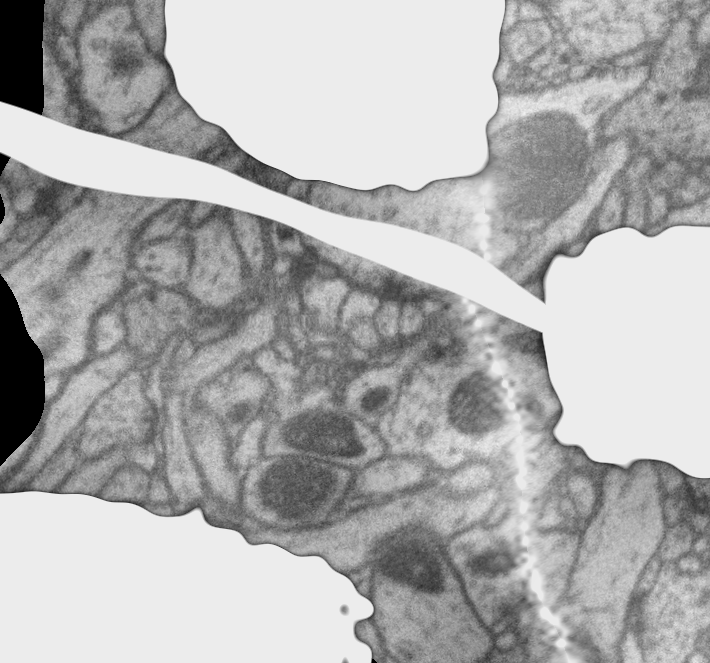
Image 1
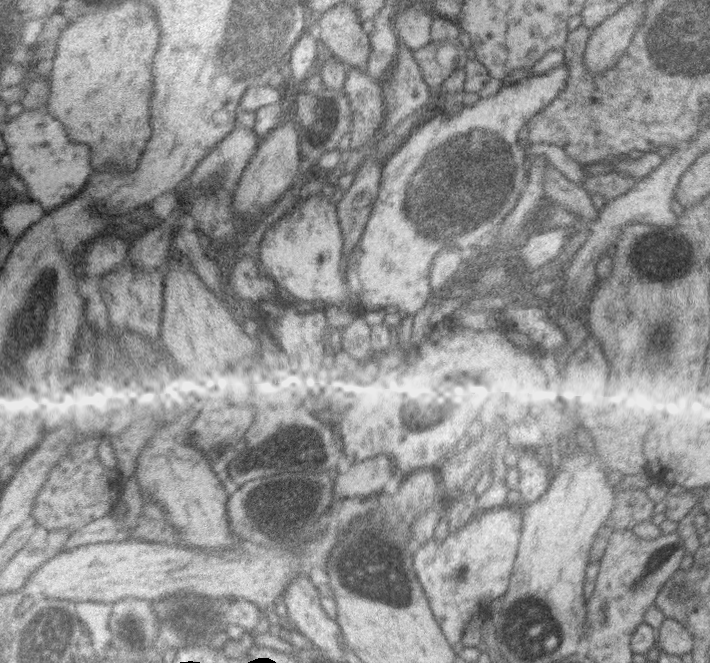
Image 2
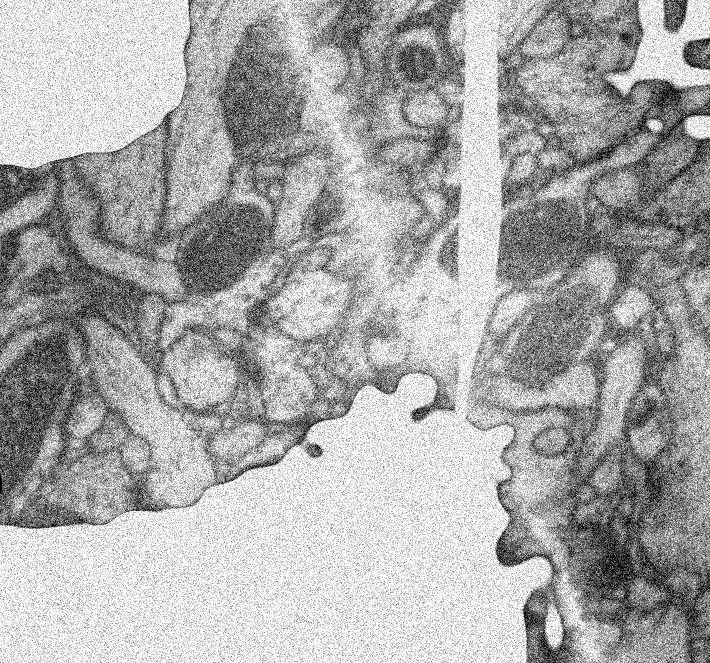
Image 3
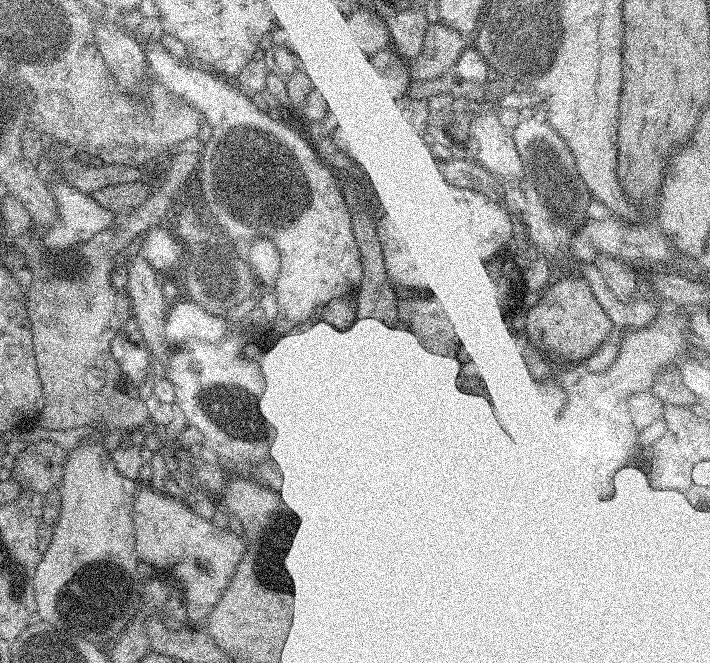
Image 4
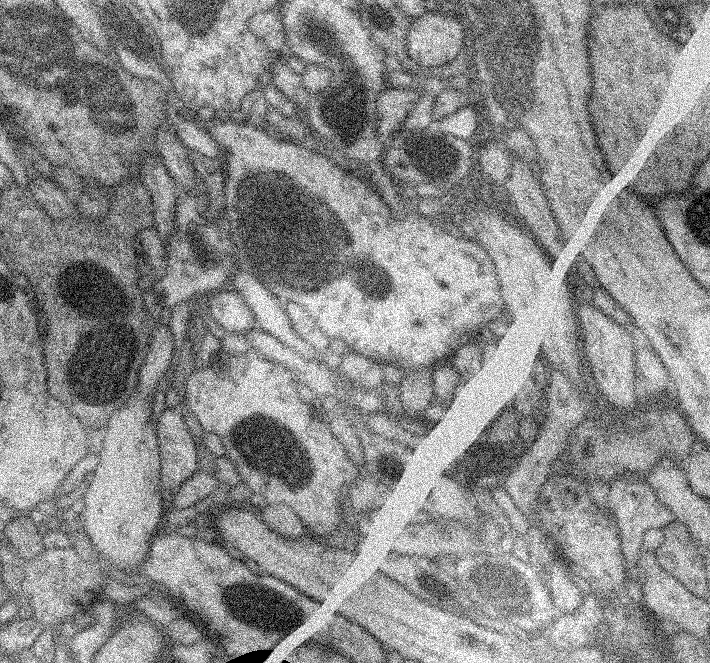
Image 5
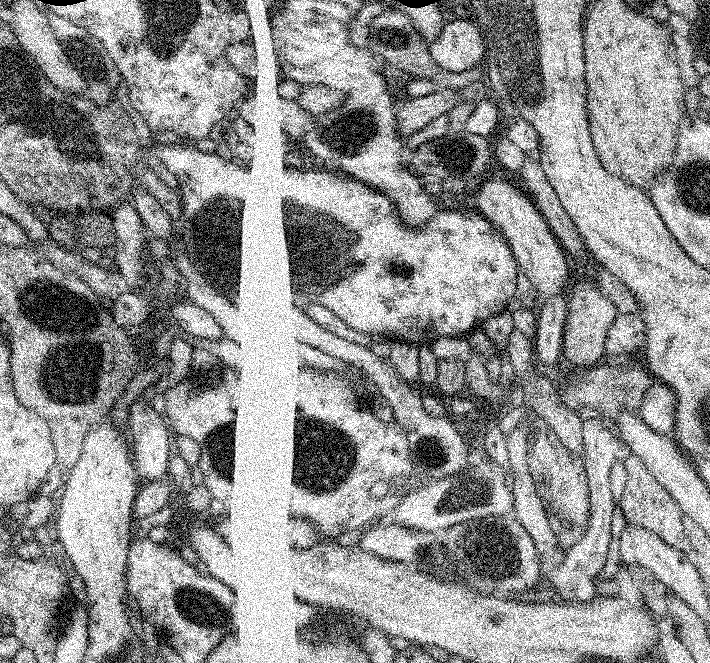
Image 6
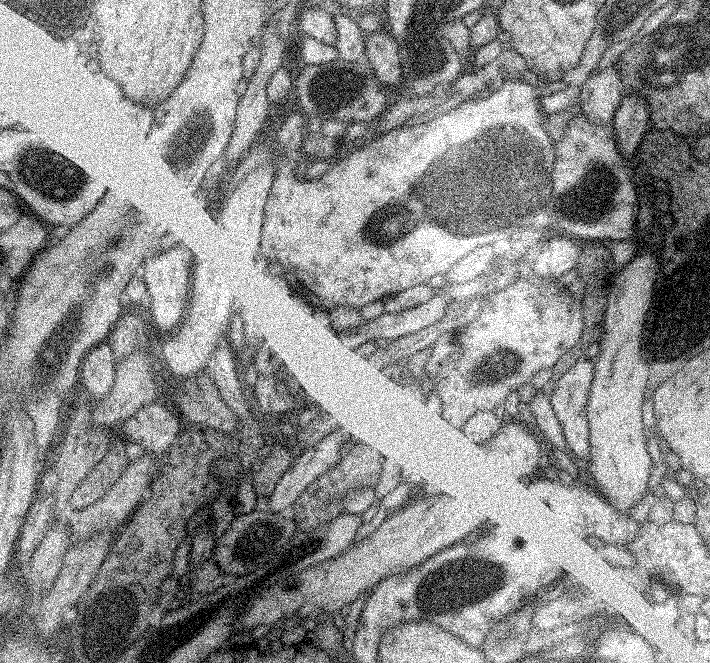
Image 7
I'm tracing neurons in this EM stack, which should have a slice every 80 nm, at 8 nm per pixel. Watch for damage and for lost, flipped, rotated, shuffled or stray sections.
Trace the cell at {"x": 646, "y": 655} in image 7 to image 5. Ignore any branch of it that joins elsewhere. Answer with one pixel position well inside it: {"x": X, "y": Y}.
{"x": 139, "y": 644}

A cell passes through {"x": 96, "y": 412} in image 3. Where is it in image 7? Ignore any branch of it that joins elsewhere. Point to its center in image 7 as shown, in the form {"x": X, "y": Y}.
{"x": 97, "y": 372}

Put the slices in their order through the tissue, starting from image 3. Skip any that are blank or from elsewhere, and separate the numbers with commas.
3, 4, 2, 1, 6, 5, 7

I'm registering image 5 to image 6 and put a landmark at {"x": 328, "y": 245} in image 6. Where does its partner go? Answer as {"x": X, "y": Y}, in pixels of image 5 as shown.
{"x": 321, "y": 237}

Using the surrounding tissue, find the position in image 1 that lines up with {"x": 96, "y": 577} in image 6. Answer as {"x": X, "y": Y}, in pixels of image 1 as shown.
{"x": 613, "y": 582}

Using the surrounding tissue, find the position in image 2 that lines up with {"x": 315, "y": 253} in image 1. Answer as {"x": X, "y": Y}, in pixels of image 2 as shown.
{"x": 283, "y": 294}

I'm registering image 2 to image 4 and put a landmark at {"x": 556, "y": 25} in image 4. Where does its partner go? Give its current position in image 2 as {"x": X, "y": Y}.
{"x": 226, "y": 37}

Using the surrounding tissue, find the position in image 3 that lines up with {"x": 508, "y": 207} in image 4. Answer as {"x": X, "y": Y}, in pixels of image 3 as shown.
{"x": 268, "y": 286}

